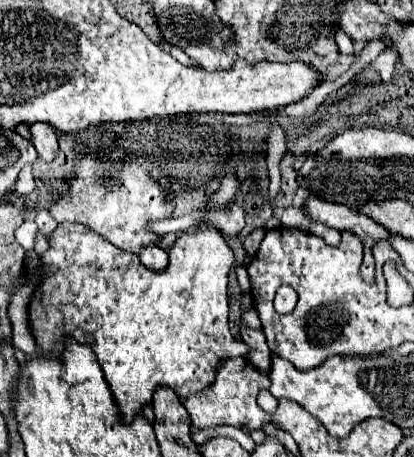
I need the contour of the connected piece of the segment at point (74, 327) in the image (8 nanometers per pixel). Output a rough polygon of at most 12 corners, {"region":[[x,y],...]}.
{"region":[[61,223],[29,303],[41,353],[87,345],[131,423],[221,359],[235,261],[213,225],[147,269]]}

